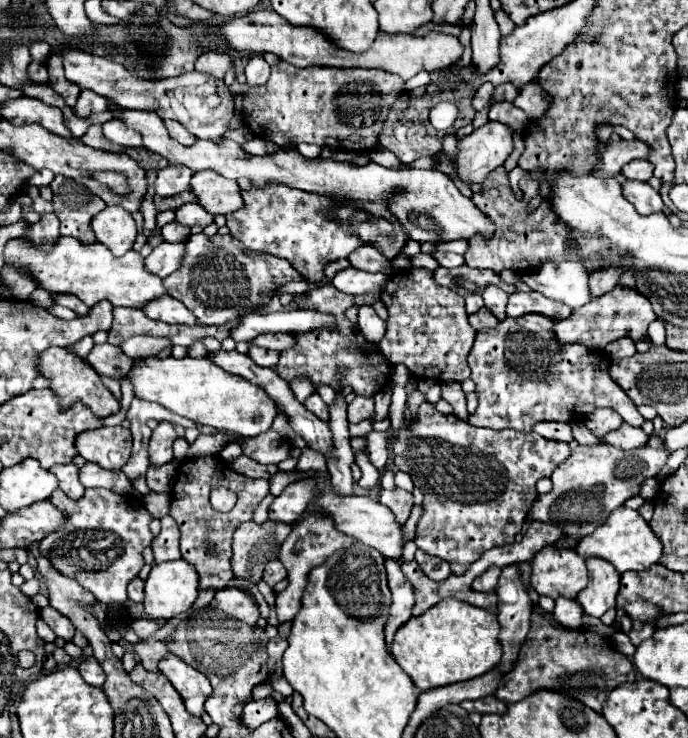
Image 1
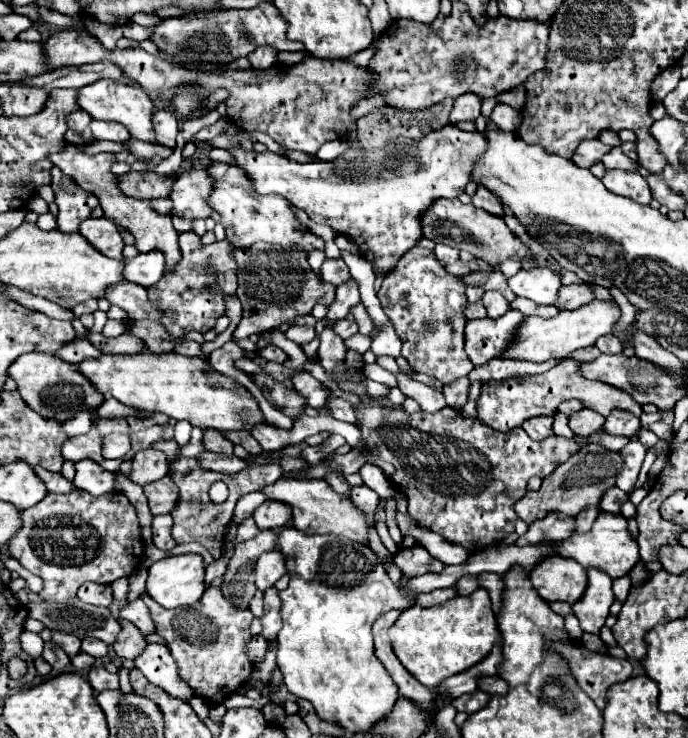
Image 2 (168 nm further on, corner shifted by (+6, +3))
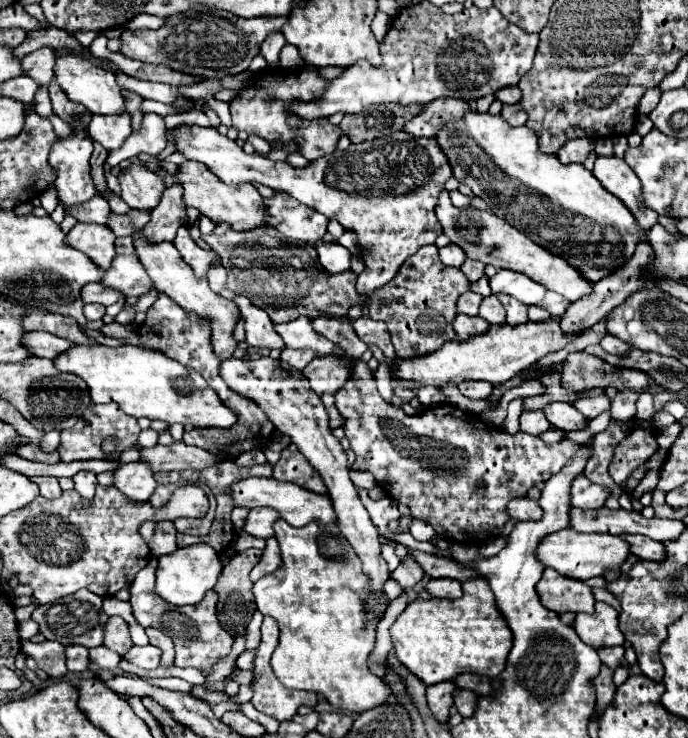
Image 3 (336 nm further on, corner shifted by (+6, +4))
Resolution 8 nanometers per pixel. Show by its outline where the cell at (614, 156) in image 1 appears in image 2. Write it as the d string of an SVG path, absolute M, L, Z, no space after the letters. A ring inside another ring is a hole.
M596 138L596 140L586 140L586 142L582 142L582 144L578 146L572 162L574 162L576 166L580 166L580 168L592 168L596 162L600 162L600 158L602 158L608 150L612 150L612 146L602 144L598 138Z

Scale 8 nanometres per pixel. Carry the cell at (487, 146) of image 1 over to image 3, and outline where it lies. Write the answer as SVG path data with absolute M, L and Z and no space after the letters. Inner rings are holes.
M178 125L174 129L168 129L168 141L176 143L176 151L190 161L200 161L204 163L216 177L220 177L228 185L244 185L258 181L262 185L268 185L272 189L280 189L300 203L320 211L328 219L338 219L346 229L354 231L358 235L358 247L360 247L360 257L364 261L364 271L358 275L356 281L356 291L360 295L372 293L380 285L388 283L400 265L412 257L420 247L432 245L436 237L442 233L442 225L436 219L434 207L438 201L438 193L444 189L444 183L452 177L452 169L448 165L446 155L440 151L436 139L416 139L404 131L390 133L386 137L374 139L374 141L362 141L358 145L350 145L346 151L334 151L328 157L320 157L312 161L304 169L296 169L290 163L280 163L280 161L270 161L260 153L244 153L242 147L236 141L230 141L228 137L220 135L218 129L214 127L198 127L198 125ZM400 185L412 185L406 193L396 193Z

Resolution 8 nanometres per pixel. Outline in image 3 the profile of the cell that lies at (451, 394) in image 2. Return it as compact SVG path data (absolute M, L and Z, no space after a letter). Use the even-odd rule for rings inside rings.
M464 381L460 383L460 391L464 397L470 399L488 399L492 395L492 385L484 381Z

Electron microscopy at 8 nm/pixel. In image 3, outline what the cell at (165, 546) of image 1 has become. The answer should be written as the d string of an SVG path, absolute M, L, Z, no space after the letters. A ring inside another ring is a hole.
M162 521L156 525L154 529L154 537L148 543L150 551L154 553L154 557L162 557L162 555L170 555L178 549L176 545L176 529L174 523L170 521Z

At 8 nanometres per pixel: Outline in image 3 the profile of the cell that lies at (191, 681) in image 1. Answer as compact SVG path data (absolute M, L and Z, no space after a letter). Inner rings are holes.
M134 645L132 649L128 649L128 653L122 655L122 659L130 661L136 667L152 669L152 667L158 667L160 663L160 649L156 649L154 645L146 645L146 647Z

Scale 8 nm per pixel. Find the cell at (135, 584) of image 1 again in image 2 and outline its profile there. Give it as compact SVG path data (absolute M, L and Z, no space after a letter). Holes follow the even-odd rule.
M138 596L136 600L124 604L124 606L120 608L120 616L118 616L118 618L130 620L136 628L140 628L142 634L152 634L152 632L154 632L154 622L152 622L152 618L150 618L150 610L148 610L148 606L144 604L144 598L142 598L142 596Z

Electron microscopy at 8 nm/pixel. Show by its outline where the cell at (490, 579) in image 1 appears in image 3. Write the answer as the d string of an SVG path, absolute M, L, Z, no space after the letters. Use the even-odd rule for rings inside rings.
M430 579L426 585L426 591L430 597L438 597L438 599L462 597L462 587L460 587L460 581L456 579Z

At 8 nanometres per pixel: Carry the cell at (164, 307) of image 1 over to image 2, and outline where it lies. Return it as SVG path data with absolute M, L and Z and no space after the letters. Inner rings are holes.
M120 282L106 292L106 298L126 310L132 320L160 322L160 310L148 302L148 290L144 290L144 286L136 286L134 282Z

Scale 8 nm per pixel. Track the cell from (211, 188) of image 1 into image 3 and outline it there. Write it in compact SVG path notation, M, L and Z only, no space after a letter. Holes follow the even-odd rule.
M172 185L162 193L160 205L150 213L150 221L142 229L142 237L148 243L174 241L176 229L188 225L186 205L182 201L182 185Z

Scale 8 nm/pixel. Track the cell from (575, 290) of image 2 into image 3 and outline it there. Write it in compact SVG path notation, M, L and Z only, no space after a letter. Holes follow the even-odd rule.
M546 291L544 299L542 299L538 305L540 305L540 307L544 307L546 311L550 311L550 315L552 315L552 317L560 317L560 315L568 309L570 301L566 301L566 299L564 299L564 297L560 297L558 293Z

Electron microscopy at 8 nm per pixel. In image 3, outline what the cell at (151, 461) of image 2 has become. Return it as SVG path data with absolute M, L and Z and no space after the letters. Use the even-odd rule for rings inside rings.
M128 463L114 473L114 487L134 503L148 503L156 489L156 479L148 465Z

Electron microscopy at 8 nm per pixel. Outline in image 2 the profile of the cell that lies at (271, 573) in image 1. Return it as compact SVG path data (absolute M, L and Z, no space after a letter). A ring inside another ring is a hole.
M280 550L266 552L258 558L258 562L256 562L258 590L266 590L266 588L274 586L276 580L280 580L284 574L286 574L286 566L284 566L284 556L280 554Z

